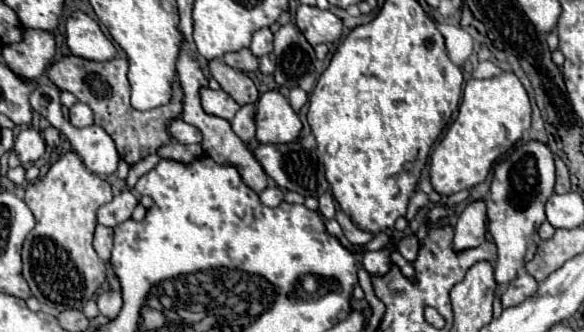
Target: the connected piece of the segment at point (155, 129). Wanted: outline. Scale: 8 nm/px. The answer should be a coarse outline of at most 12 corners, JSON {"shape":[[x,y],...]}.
{"shape":[[62,56],[48,78],[94,112],[134,166],[170,142],[184,92],[140,112],[128,60]]}

